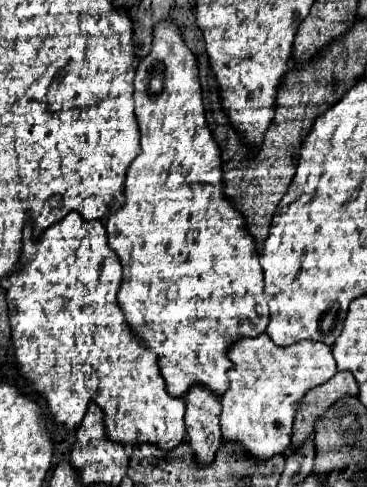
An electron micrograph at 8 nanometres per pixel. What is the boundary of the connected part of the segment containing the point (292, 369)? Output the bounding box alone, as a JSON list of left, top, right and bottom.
[222,333,336,461]

